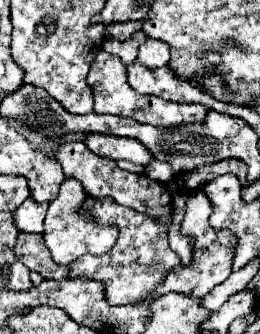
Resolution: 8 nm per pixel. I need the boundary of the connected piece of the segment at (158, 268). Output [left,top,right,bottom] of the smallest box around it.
[69,199,179,305]

